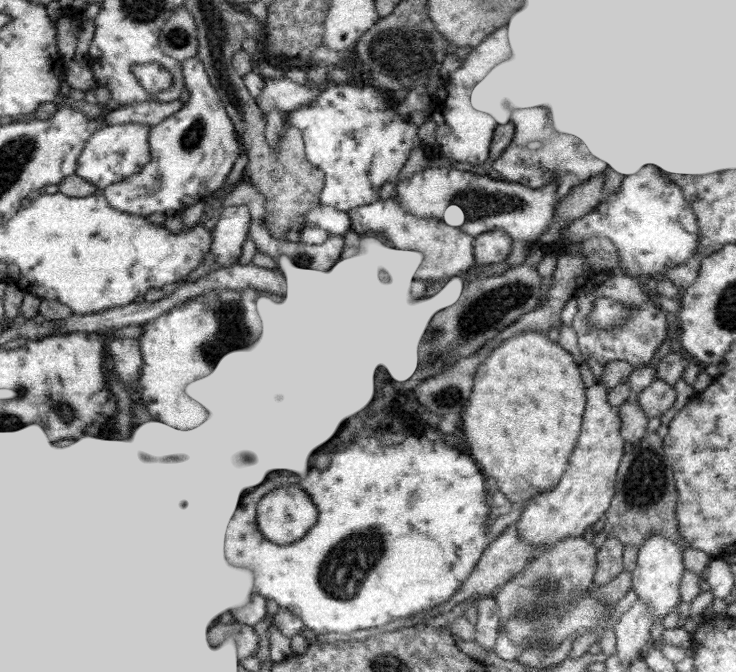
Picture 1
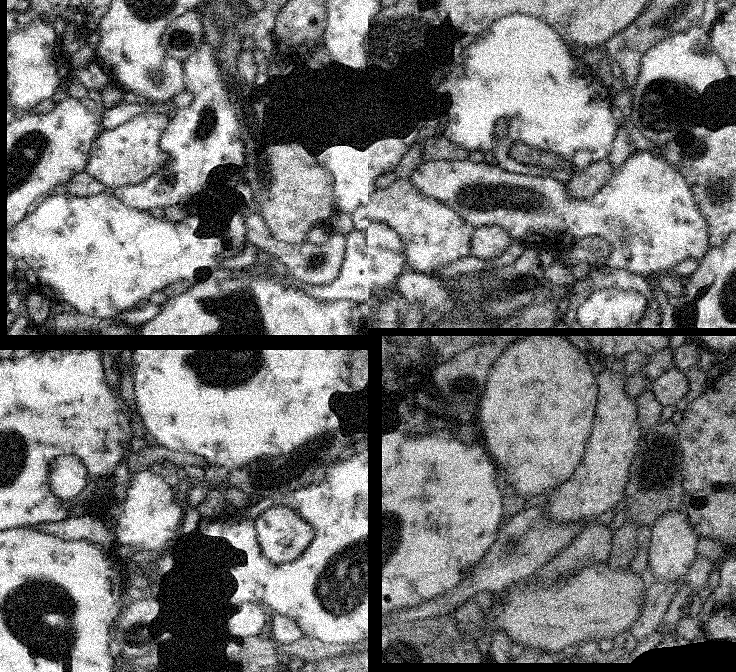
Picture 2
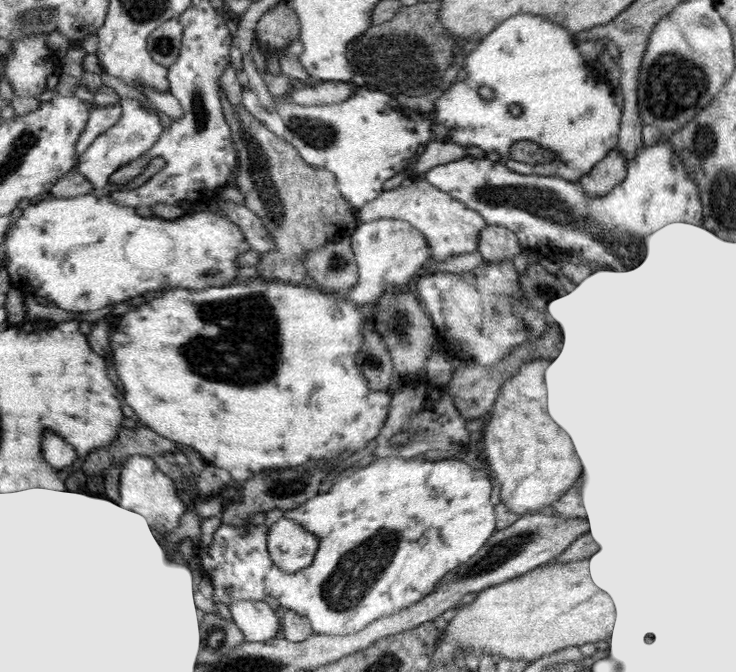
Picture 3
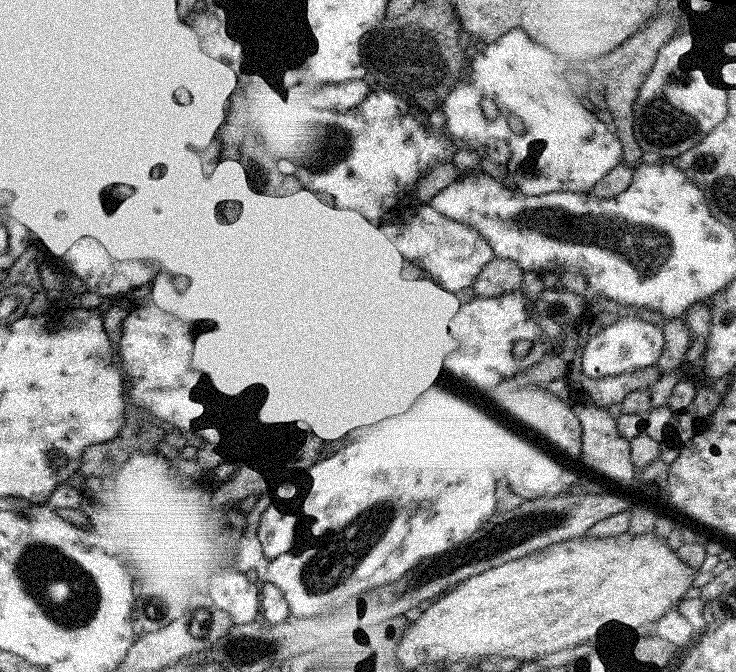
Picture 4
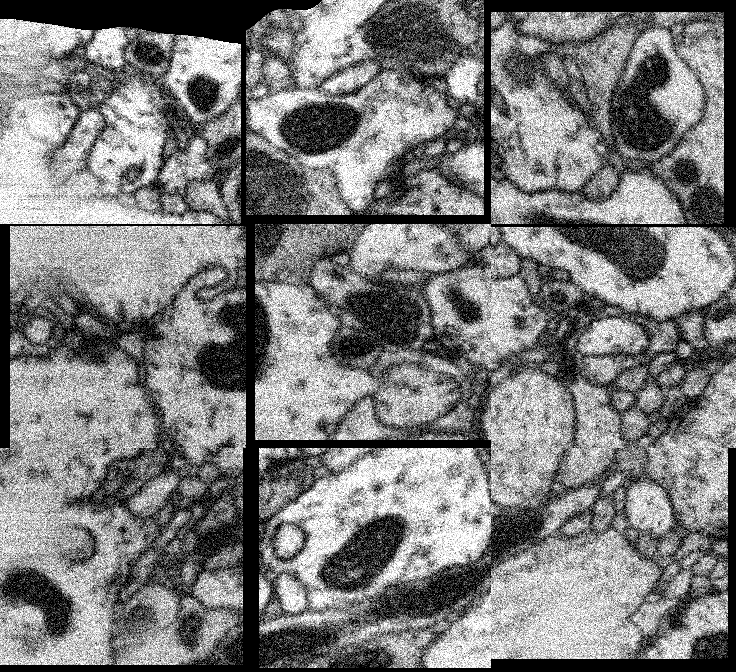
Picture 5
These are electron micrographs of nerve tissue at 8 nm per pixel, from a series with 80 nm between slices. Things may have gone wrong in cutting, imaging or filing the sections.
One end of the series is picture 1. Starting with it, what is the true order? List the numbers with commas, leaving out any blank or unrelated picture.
1, 2, 3, 4, 5

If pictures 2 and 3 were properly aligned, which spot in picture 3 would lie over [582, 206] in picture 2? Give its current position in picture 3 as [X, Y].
[590, 216]

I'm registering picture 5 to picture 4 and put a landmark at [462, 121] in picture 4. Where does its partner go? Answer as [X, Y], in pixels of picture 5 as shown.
[459, 88]

